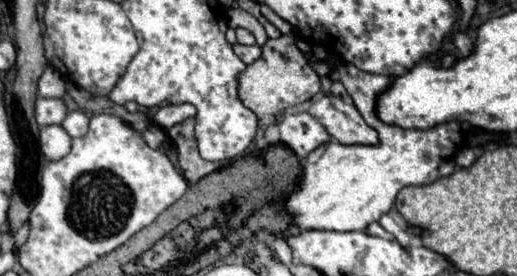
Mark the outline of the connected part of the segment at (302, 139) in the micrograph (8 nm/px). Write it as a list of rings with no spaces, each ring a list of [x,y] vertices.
[[[307,112],[285,114],[283,120],[279,122],[279,132],[281,142],[289,146],[299,158],[305,158],[317,146],[327,144],[331,140],[327,130]]]

